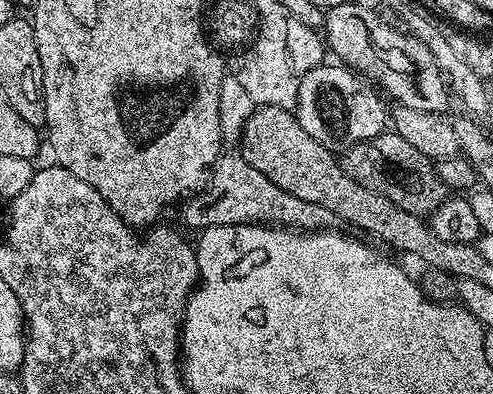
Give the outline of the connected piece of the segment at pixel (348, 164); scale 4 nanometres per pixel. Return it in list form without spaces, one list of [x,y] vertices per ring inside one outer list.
[[[394,131],[355,143],[340,154],[339,160],[343,171],[347,171],[355,183],[363,183],[363,187],[371,187],[371,191],[379,191],[379,195],[387,195],[395,207],[403,207],[403,211],[411,211],[411,215],[416,217],[428,218],[451,193],[443,179],[439,179],[436,164]]]

